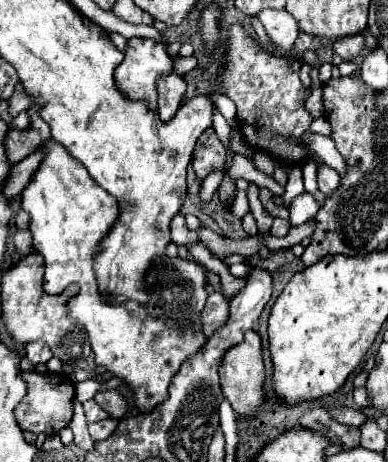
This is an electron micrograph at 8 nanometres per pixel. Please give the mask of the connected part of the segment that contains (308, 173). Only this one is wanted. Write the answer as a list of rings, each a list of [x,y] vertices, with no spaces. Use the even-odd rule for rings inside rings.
[[[315,162],[303,164],[303,180],[305,180],[305,190],[315,196],[315,200],[321,208],[323,202],[325,202],[325,194],[321,194],[319,186],[317,186],[317,166],[315,166]]]

